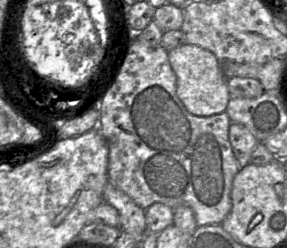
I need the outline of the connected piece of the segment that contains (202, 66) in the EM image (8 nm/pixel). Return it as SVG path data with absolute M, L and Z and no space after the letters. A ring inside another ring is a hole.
M185 44L168 51L168 58L177 78L177 97L188 112L198 117L209 117L226 111L230 100L228 79L212 52L198 45Z

